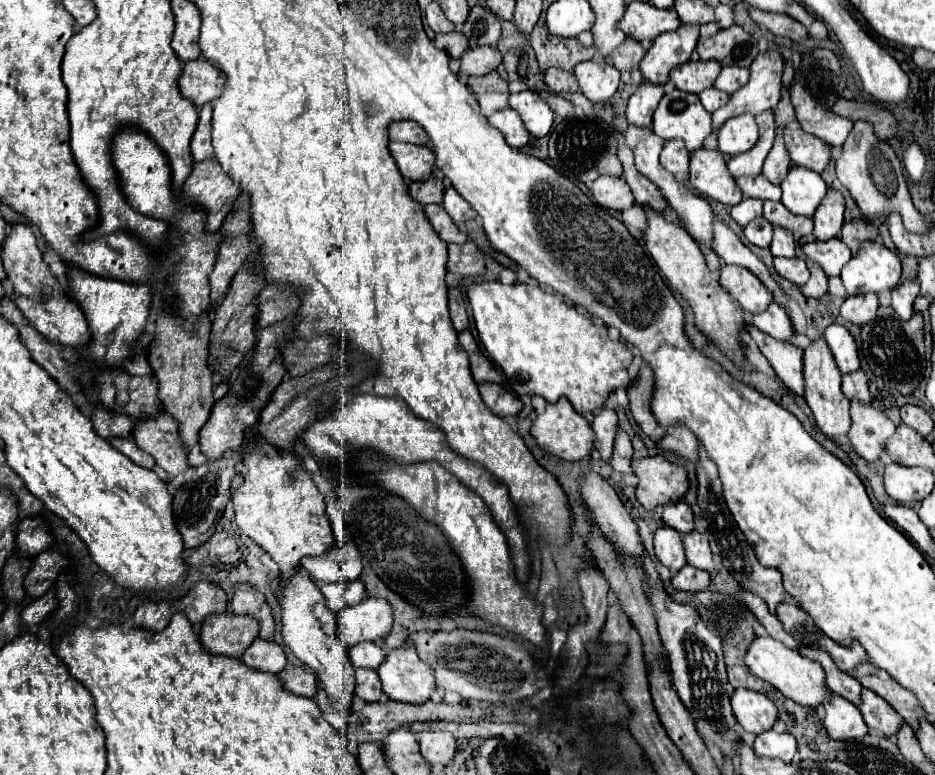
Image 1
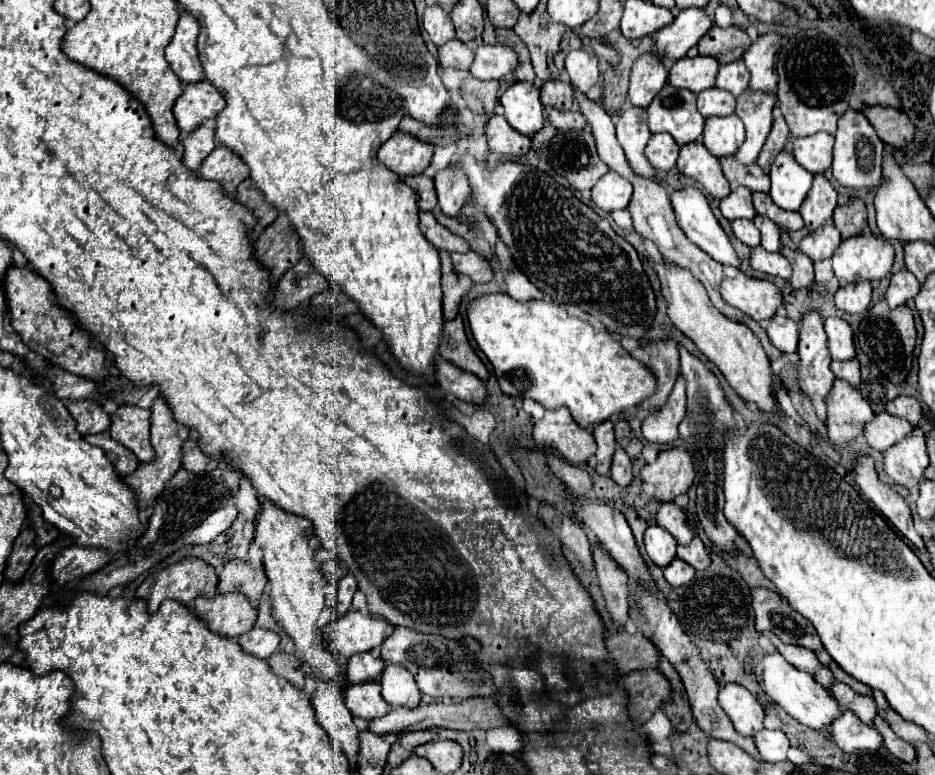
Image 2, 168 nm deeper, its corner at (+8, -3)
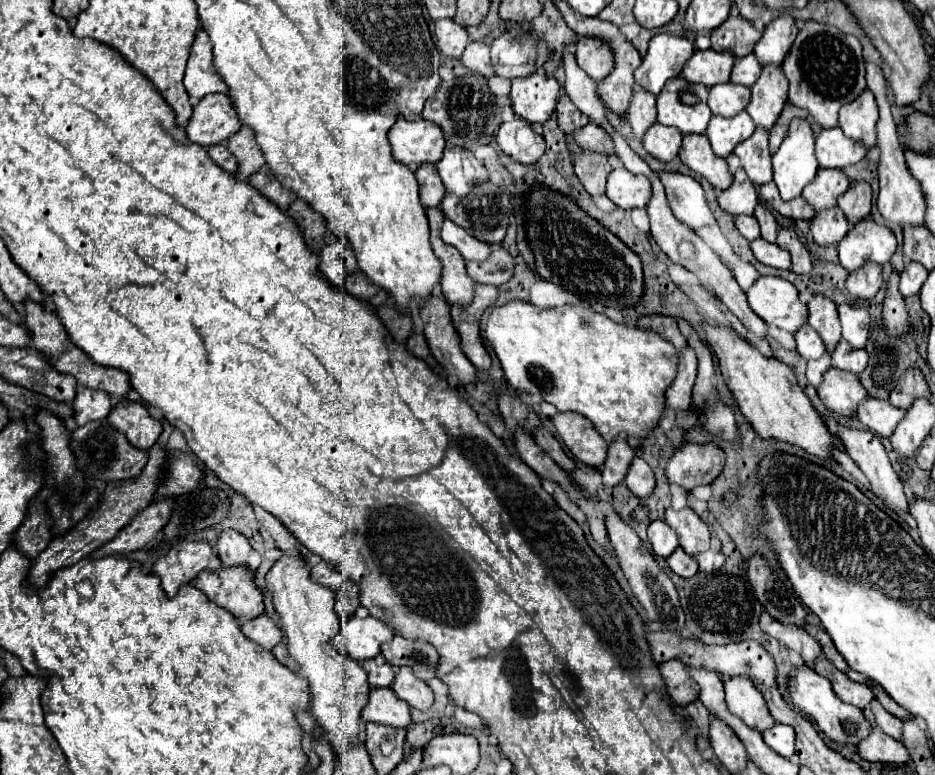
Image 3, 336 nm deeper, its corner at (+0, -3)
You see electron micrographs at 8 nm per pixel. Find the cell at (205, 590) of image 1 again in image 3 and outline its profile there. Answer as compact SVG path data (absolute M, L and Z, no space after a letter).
M178 542L180 546L172 546L166 556L162 556L152 572L162 580L162 588L168 598L176 596L180 586L196 580L200 572L220 570L222 562L212 552L212 548L204 542Z

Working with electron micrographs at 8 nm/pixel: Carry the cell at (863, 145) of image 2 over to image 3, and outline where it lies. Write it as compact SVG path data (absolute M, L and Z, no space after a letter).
M864 90L854 102L840 108L842 132L866 148L876 148L876 120L878 108L870 90Z

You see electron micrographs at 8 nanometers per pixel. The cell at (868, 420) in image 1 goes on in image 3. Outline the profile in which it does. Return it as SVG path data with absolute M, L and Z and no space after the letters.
M828 368L822 384L818 388L818 396L822 404L834 414L852 418L856 414L856 408L868 400L866 388L860 384L858 376L852 372L844 372L838 368Z

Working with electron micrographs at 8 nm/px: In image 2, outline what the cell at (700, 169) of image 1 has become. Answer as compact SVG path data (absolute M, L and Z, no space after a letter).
M702 142L684 144L680 148L678 170L700 182L714 198L726 198L730 194L730 184L722 174L718 158L712 156Z

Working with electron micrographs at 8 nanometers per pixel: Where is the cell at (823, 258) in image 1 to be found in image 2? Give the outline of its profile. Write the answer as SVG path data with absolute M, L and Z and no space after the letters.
M826 224L824 228L818 228L816 232L810 232L808 236L802 238L800 242L800 250L814 262L826 260L834 254L834 250L840 244L840 232L836 230L834 224Z

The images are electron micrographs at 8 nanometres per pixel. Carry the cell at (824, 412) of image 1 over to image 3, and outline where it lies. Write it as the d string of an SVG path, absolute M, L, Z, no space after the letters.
M812 296L808 300L808 324L820 334L824 340L826 352L832 354L836 344L840 342L840 322L836 304L824 296Z

